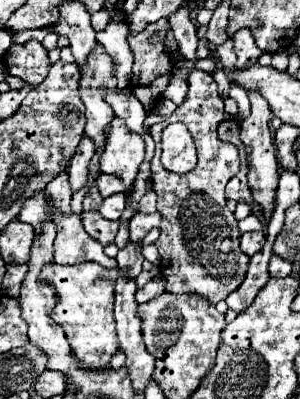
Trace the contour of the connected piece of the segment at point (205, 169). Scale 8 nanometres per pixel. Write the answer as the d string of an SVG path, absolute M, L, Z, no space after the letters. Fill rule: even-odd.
M194 68L186 82L186 100L166 122L152 126L152 138L156 142L156 154L152 158L152 190L158 194L158 212L162 216L156 248L160 252L160 272L166 280L168 292L196 292L206 296L210 304L218 304L228 294L238 290L250 264L250 258L240 250L238 222L228 210L224 198L224 188L238 172L240 162L236 146L228 146L216 136L218 124L224 120L224 100L218 96L214 78ZM176 120L188 126L198 150L198 166L188 174L168 172L160 164L160 134L170 122Z

